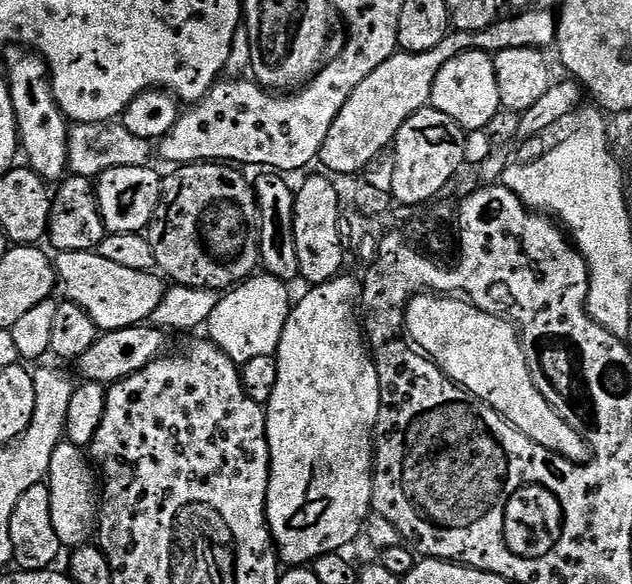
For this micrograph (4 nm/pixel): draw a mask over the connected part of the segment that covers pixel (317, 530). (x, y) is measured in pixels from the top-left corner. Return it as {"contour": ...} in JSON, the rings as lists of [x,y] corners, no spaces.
{"contour":[[[339,275],[330,281],[307,288],[302,298],[293,302],[290,314],[284,327],[284,335],[278,344],[276,354],[278,370],[274,390],[270,401],[264,405],[266,411],[266,438],[270,448],[270,478],[266,496],[266,522],[270,525],[270,536],[278,551],[278,560],[283,566],[309,566],[320,555],[336,553],[353,546],[359,533],[363,532],[367,517],[372,513],[374,504],[374,434],[378,428],[380,415],[380,375],[376,375],[376,363],[370,352],[370,346],[360,324],[360,313],[356,302],[360,297],[360,285],[357,280]]]}

